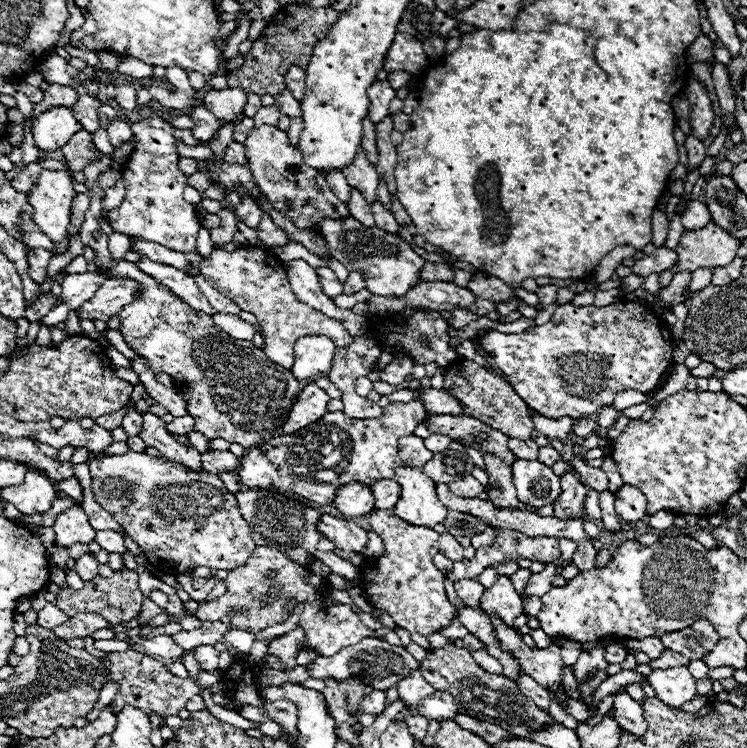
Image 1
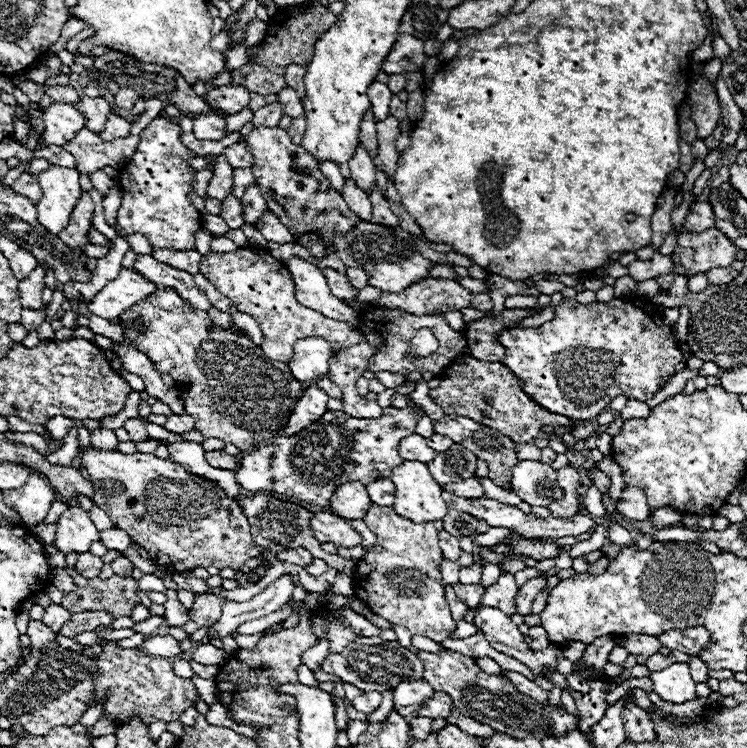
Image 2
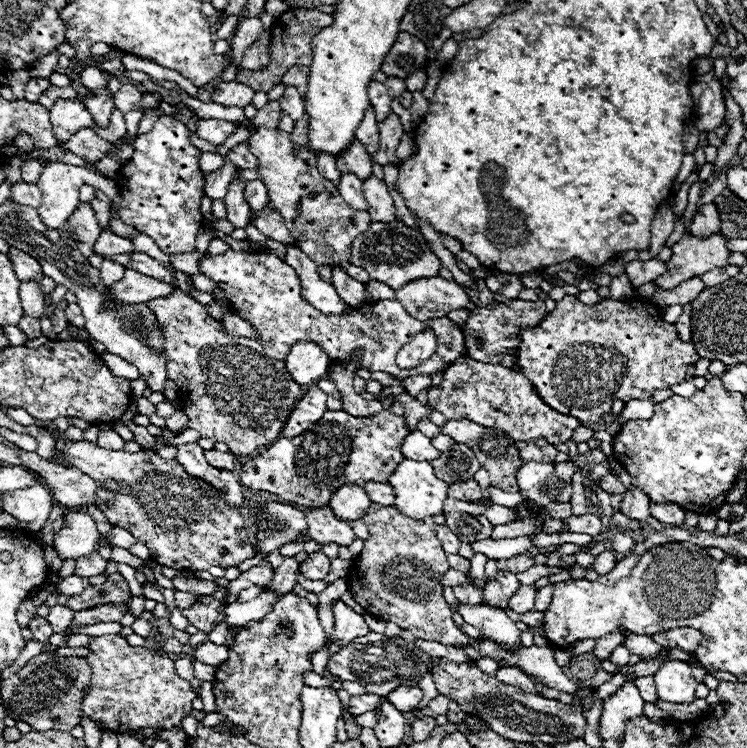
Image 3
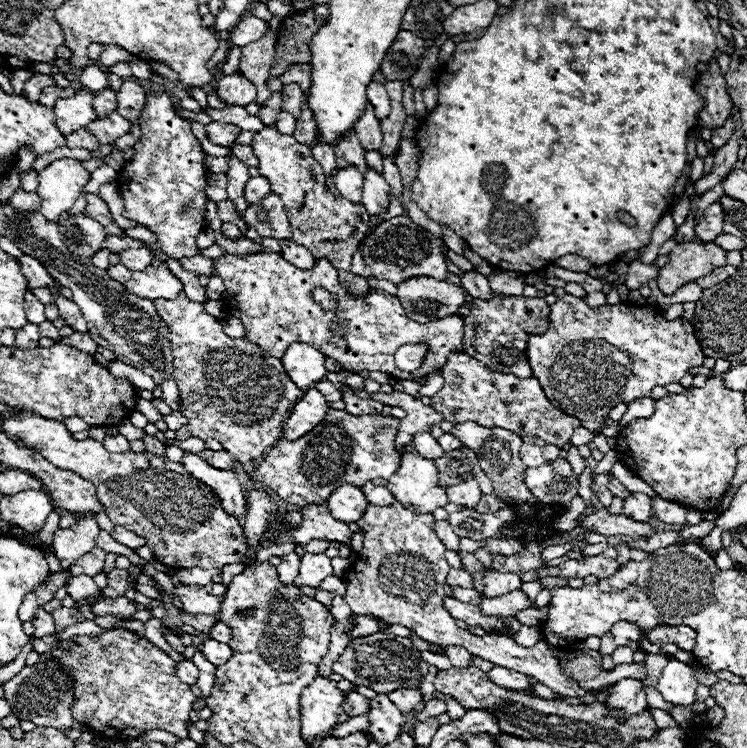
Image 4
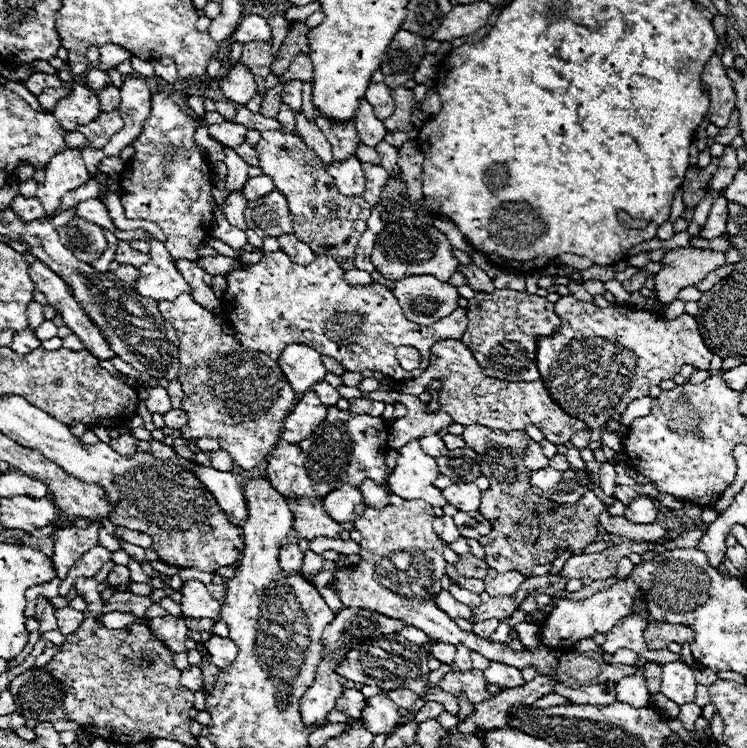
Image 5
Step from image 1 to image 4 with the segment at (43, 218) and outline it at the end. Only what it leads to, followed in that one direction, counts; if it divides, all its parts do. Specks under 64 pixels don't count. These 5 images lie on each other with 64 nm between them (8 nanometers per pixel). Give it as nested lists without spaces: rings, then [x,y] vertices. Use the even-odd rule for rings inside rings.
[[[62,158],[48,164],[40,174],[38,184],[38,196],[42,198],[40,214],[44,214],[50,222],[56,222],[62,212],[72,208],[80,194],[78,190],[82,190],[88,178],[90,172],[84,170],[84,166],[74,158]],[[107,182],[106,184],[103,184],[100,187],[99,195],[107,203],[110,213],[120,229],[123,230],[140,225],[135,221],[124,218],[123,199],[118,187],[114,183]]]

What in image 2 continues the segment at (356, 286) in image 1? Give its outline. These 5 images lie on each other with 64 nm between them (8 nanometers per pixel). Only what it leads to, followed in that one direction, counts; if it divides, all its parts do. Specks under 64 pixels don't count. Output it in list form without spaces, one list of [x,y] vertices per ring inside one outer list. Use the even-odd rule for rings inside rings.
[[[348,268],[346,270],[346,276],[352,280],[352,284],[354,286],[358,286],[358,288],[364,288],[366,284],[368,284],[368,276],[366,276],[366,272],[364,270],[358,270],[358,268]]]

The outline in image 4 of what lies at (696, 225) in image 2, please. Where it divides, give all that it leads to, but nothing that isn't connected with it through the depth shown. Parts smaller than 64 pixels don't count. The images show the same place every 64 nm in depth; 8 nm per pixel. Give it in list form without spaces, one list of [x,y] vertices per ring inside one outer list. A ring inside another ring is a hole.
[[[714,202],[708,206],[706,214],[702,216],[702,220],[696,226],[696,238],[702,242],[712,242],[716,236],[720,236],[724,230],[724,210],[722,204]]]

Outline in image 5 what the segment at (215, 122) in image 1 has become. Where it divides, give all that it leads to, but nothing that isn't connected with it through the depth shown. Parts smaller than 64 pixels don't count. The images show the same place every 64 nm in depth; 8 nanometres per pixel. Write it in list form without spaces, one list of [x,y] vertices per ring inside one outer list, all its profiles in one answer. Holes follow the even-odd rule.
[[[232,122],[212,124],[212,126],[208,126],[208,130],[210,130],[210,136],[212,136],[214,140],[218,140],[220,144],[230,146],[230,148],[236,148],[236,146],[244,144],[246,134],[248,134],[248,128],[246,128],[246,126],[242,126],[242,124],[232,124]]]

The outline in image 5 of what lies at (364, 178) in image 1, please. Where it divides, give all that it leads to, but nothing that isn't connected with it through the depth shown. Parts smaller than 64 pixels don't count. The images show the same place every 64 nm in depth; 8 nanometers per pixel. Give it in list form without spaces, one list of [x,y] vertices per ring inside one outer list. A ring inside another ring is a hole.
[[[314,110],[314,120],[316,120],[318,128],[324,132],[324,136],[328,138],[328,142],[332,144],[334,160],[346,160],[346,156],[356,154],[356,146],[360,140],[358,140],[356,128],[354,128],[354,120],[330,124],[330,120],[324,114],[320,114],[318,110]]]

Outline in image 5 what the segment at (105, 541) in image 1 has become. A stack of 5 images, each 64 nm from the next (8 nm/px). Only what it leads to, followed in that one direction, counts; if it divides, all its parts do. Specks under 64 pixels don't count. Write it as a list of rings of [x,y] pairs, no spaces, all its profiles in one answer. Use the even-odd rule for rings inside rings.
[[[116,526],[116,536],[134,544],[134,546],[140,546],[140,548],[152,548],[152,536],[144,534],[144,532],[138,532],[138,530],[130,530],[126,526]]]

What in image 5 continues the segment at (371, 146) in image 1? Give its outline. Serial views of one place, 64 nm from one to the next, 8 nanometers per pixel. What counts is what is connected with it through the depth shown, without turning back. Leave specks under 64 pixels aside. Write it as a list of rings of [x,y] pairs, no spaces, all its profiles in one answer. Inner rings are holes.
[[[360,98],[358,110],[354,114],[354,124],[356,124],[356,130],[358,130],[360,142],[366,144],[366,146],[372,146],[372,148],[378,142],[382,142],[386,132],[388,132],[384,128],[384,122],[374,116],[374,110],[372,110],[372,106],[370,106],[370,102],[366,98]]]

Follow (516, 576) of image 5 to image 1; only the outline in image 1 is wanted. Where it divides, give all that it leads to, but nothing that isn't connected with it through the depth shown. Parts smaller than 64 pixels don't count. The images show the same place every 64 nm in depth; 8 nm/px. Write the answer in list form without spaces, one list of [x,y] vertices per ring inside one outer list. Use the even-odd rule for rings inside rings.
[[[498,576],[496,584],[492,588],[486,588],[480,604],[486,608],[486,612],[498,612],[498,616],[502,616],[510,626],[514,618],[522,614],[520,594],[514,590],[508,576]]]

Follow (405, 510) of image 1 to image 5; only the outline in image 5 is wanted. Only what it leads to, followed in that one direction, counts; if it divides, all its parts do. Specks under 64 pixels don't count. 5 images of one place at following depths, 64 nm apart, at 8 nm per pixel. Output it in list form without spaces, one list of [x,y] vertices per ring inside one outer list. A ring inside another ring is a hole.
[[[410,440],[398,450],[396,470],[390,474],[390,490],[406,500],[426,500],[432,506],[444,506],[442,490],[432,482],[436,480],[438,466],[436,460],[422,452],[418,440]]]

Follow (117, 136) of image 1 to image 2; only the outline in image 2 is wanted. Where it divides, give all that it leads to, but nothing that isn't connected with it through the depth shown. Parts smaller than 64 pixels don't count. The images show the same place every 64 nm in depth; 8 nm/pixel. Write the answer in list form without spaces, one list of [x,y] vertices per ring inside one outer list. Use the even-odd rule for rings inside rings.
[[[112,112],[110,118],[106,120],[106,128],[100,132],[100,136],[102,136],[102,140],[114,140],[114,138],[130,136],[130,126],[132,124],[128,120],[124,120],[116,112]]]

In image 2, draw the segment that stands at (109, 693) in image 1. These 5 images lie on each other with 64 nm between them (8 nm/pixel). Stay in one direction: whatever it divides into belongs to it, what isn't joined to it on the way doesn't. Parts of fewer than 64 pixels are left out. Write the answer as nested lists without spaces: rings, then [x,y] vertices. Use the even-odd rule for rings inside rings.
[[[97,704],[86,710],[79,722],[86,728],[90,728],[101,718],[102,715],[102,705]]]

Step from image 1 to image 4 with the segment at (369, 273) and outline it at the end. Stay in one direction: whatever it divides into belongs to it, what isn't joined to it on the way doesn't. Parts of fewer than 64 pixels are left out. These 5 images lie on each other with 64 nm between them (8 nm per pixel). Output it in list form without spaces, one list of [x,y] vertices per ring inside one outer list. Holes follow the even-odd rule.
[[[400,216],[396,220],[380,224],[370,234],[370,238],[364,240],[362,250],[364,250],[364,262],[370,264],[372,274],[382,280],[390,280],[394,284],[400,284],[402,280],[406,280],[406,276],[438,276],[438,280],[446,280],[448,274],[444,240],[428,234],[408,216]]]

